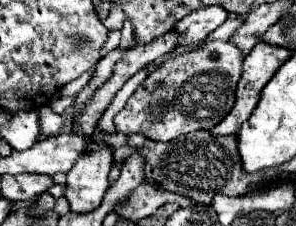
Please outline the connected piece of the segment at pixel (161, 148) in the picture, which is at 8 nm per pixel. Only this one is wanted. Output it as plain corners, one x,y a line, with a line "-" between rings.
195,130
183,138
171,142
147,142
143,148
143,158
147,162
147,178
163,186
169,192
189,196
199,204
209,204
215,194
243,196
251,184
259,184
265,176
273,176
275,170
247,174
241,168
241,158
237,152
237,134
213,136
209,130

